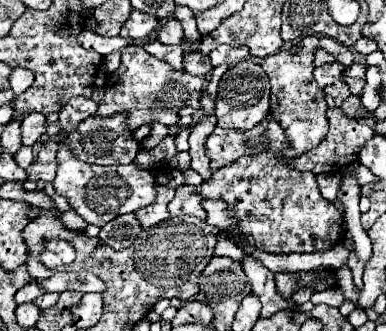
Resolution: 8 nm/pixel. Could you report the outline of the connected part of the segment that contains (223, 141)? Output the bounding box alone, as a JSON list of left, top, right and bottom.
[205,114,287,170]

